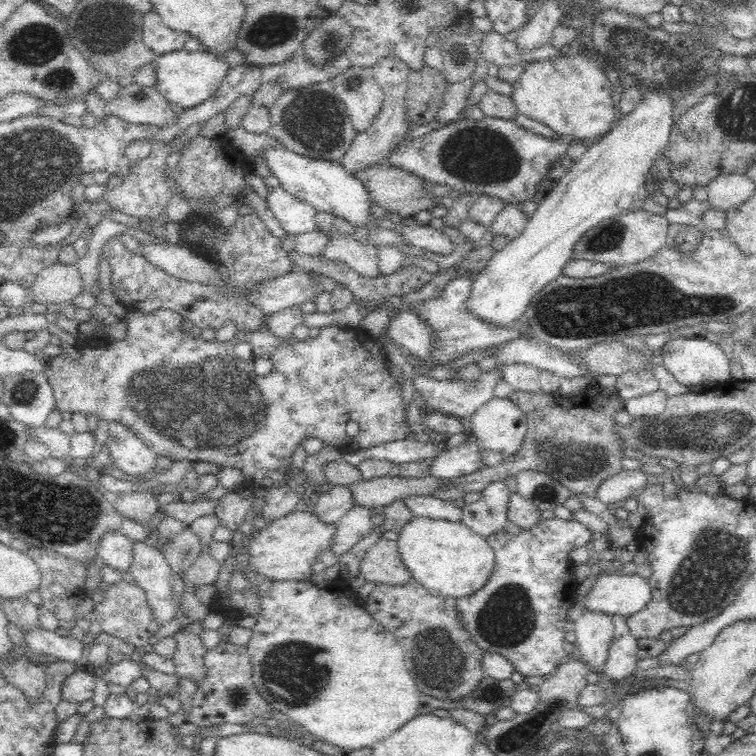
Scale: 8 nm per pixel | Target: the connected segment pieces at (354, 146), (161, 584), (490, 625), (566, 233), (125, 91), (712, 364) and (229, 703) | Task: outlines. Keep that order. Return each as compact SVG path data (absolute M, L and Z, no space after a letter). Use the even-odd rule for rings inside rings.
M386 56L380 62L371 66L374 79L379 84L380 89L384 94L384 104L381 112L372 121L372 124L361 133L357 133L352 141L351 147L346 151L346 154L338 161L348 174L354 175L362 172L364 168L382 163L390 152L407 141L410 121L406 118L406 94L408 90L407 80L411 70L399 58L394 56Z
M134 541L129 571L135 584L146 593L146 600L158 624L168 624L176 616L173 596L174 575L158 548Z
M557 517L542 519L536 526L528 530L521 529L518 534L502 529L486 537L495 554L492 576L488 584L476 594L456 599L459 621L472 640L485 652L505 656L514 670L526 678L529 676L545 678L551 675L566 658L564 652L566 612L575 604L576 595L581 589L575 580L575 567L568 554L578 546L585 546L594 538L594 533L580 522Z
M648 90L640 104L628 115L620 117L618 123L600 139L587 144L587 150L576 161L568 172L556 183L556 186L546 193L544 200L538 203L538 208L529 216L524 230L510 240L502 250L494 251L488 264L470 278L471 289L467 307L473 316L481 318L494 326L511 326L522 314L533 296L549 282L562 275L564 265L571 259L576 242L591 228L621 214L642 209L644 200L648 197L644 189L646 176L655 160L668 144L672 130L673 101L667 92Z
M136 83L121 88L118 96L105 104L105 113L131 123L168 126L176 122L176 112L154 87L140 87Z
M699 336L674 337L665 343L663 346L663 365L666 373L672 374L680 384L686 386L694 385L705 388L732 380L729 357L722 351L718 342L715 343Z
M224 639L215 648L206 651L204 666L207 673L193 695L188 723L201 728L225 723L247 725L254 718L267 716L271 712L268 701L264 700L252 683L252 663L247 646Z

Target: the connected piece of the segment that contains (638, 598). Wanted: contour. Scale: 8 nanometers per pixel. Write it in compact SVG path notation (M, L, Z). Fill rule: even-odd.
M600 572L600 576L589 583L588 593L584 610L627 617L640 612L649 603L652 587L636 573L624 576Z

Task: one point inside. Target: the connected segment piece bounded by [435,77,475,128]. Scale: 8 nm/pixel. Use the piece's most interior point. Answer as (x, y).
(455, 100)

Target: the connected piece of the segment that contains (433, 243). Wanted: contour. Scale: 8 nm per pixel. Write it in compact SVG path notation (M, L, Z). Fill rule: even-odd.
M413 216L410 218L412 218L410 224L406 221L396 224L397 232L406 239L408 245L442 256L450 256L455 251L452 242L443 233L428 224L416 221Z

